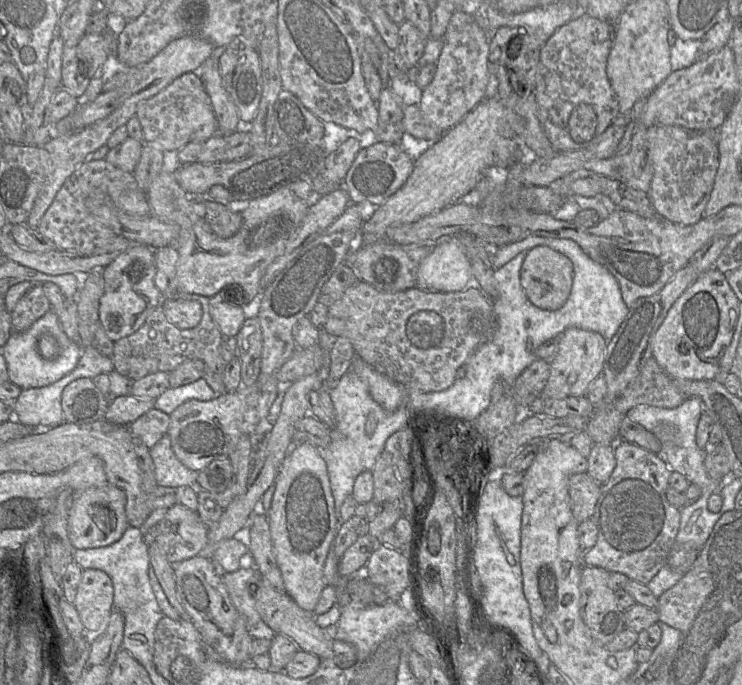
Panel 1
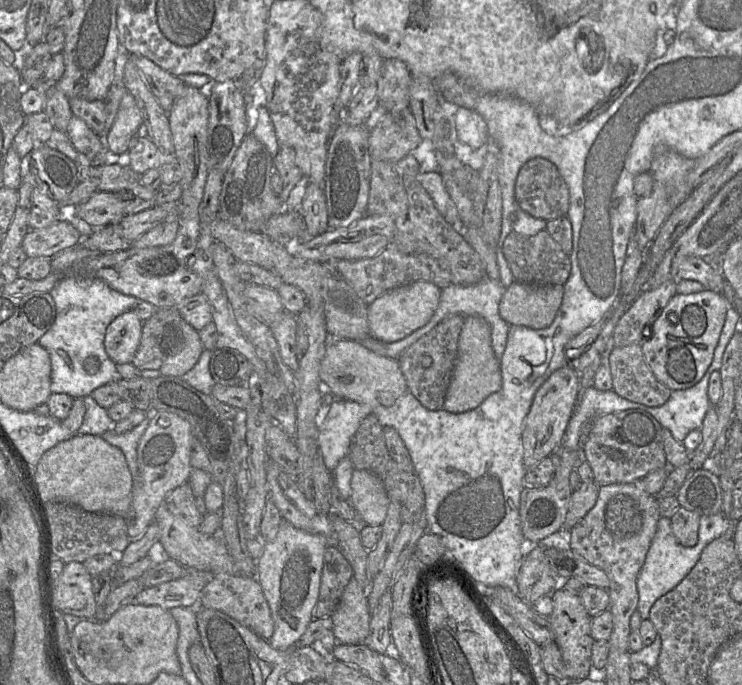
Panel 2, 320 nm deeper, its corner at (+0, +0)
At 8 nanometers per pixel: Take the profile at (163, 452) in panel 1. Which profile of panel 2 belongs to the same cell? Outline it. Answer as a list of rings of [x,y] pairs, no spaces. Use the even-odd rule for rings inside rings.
[[[153,408],[148,410],[146,412],[145,419],[129,432],[118,435],[112,429],[110,429],[102,435],[104,440],[115,447],[120,448],[123,452],[132,476],[133,484],[137,483],[139,478],[137,447],[151,419],[156,415],[157,412],[158,411]]]

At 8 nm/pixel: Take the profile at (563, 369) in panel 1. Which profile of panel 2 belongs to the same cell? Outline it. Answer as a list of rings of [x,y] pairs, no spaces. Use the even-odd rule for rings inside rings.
[[[569,364],[553,372],[536,391],[522,432],[523,463],[531,469],[562,446],[570,418],[579,402],[580,373]]]

